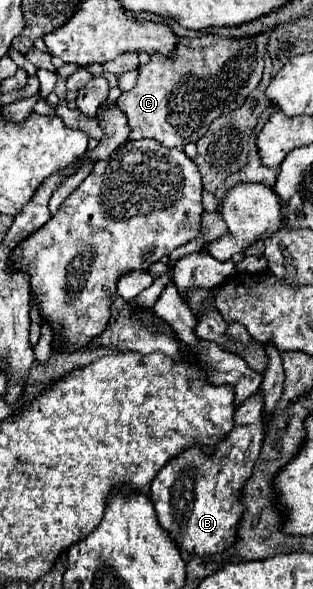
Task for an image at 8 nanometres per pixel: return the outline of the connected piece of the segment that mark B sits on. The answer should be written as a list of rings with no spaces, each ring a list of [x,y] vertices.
[[[257,393],[251,399],[247,399],[241,407],[237,407],[237,411],[235,411],[235,429],[227,435],[225,441],[219,443],[219,447],[217,447],[217,451],[213,451],[213,455],[207,457],[195,445],[193,449],[187,449],[185,453],[181,453],[173,461],[169,461],[159,471],[155,481],[151,483],[149,497],[155,505],[159,525],[169,533],[169,537],[173,539],[173,543],[177,545],[177,549],[181,553],[215,555],[215,553],[221,553],[221,551],[233,547],[241,515],[247,509],[243,505],[243,487],[251,477],[253,465],[255,465],[255,461],[259,457],[259,451],[261,451],[261,445],[263,445],[263,417],[261,417],[261,413],[263,413],[263,395]]]

